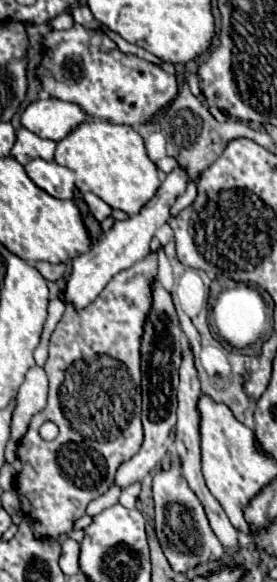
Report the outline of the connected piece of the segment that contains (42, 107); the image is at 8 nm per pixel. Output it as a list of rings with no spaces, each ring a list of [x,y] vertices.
[[[44,98],[28,104],[20,116],[20,122],[40,138],[58,142],[68,132],[72,132],[72,128],[84,122],[84,118],[84,112],[80,112],[76,104],[68,104],[56,98]]]

